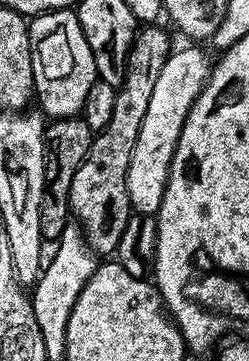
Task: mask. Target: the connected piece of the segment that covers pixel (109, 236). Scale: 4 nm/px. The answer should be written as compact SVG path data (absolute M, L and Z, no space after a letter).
M156 26L141 27L132 39L124 82L116 88L114 112L110 114L110 122L106 122L101 132L93 135L90 150L82 166L78 166L74 182L70 186L68 206L71 215L75 223L80 225L86 242L97 254L112 254L117 251L119 239L133 213L130 194L126 190L126 170L130 166L130 154L134 154L134 142L138 140L142 118L146 118L150 94L154 94L154 82L158 82L158 74L174 48L162 29L152 27Z

